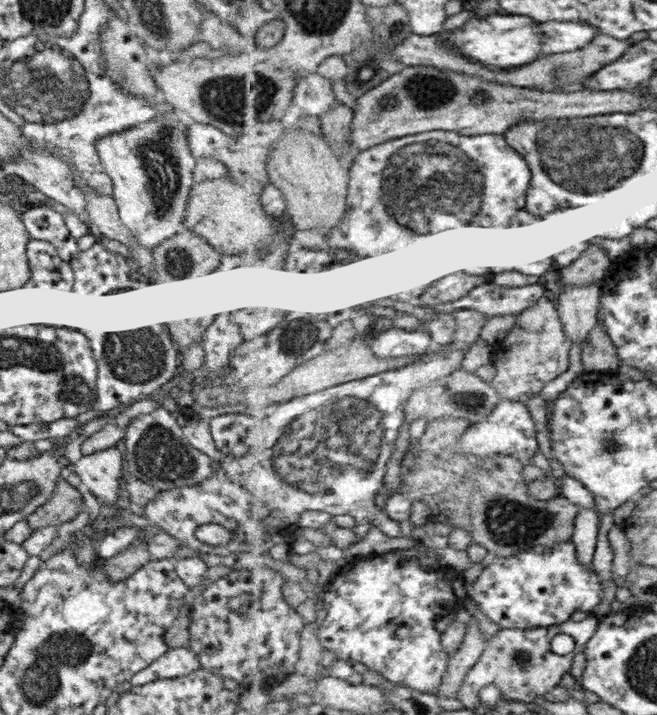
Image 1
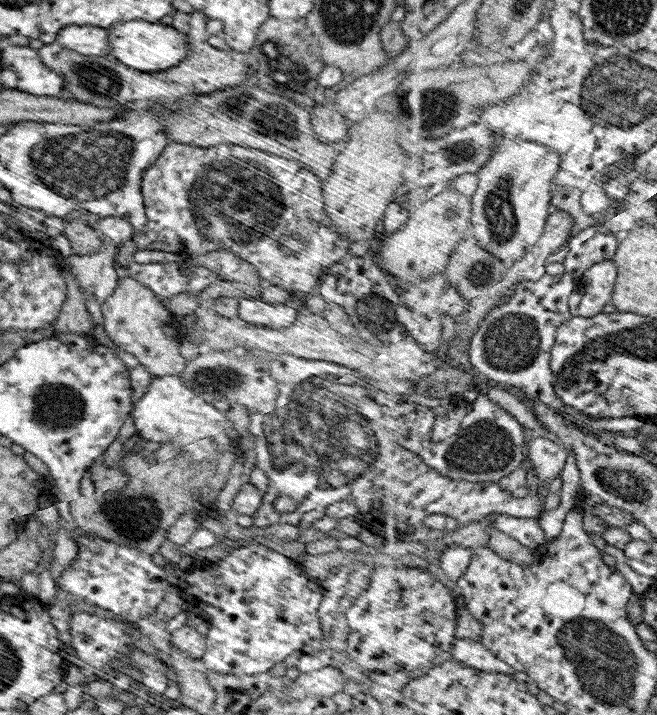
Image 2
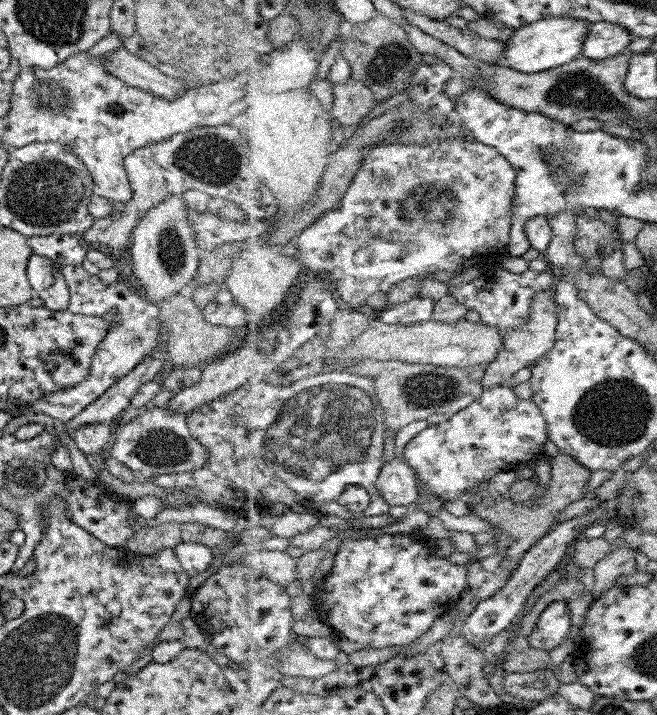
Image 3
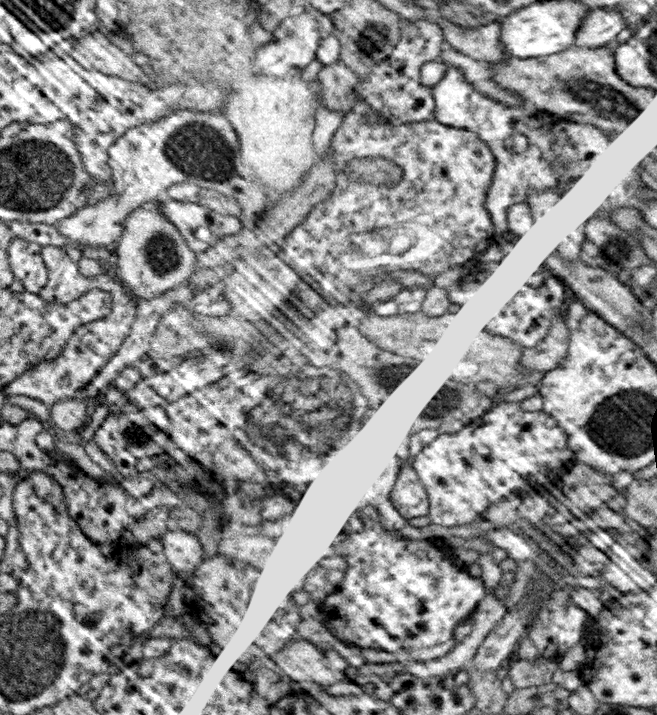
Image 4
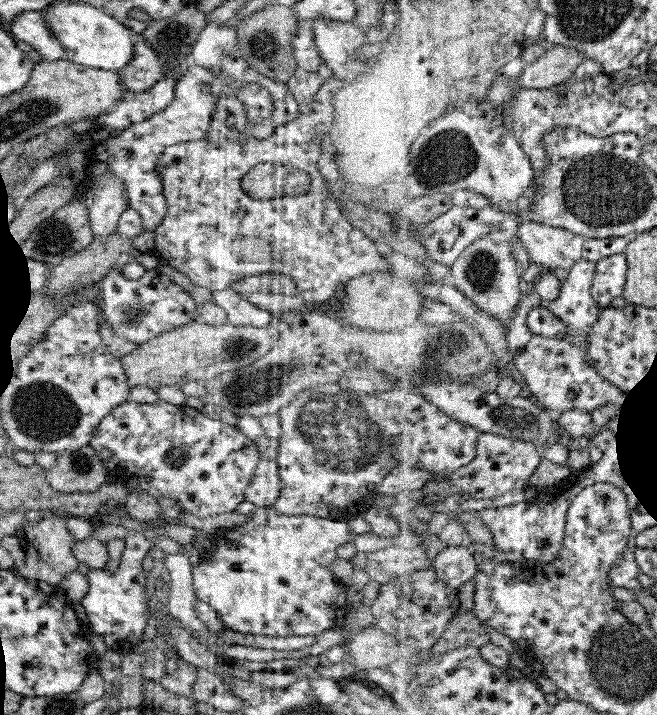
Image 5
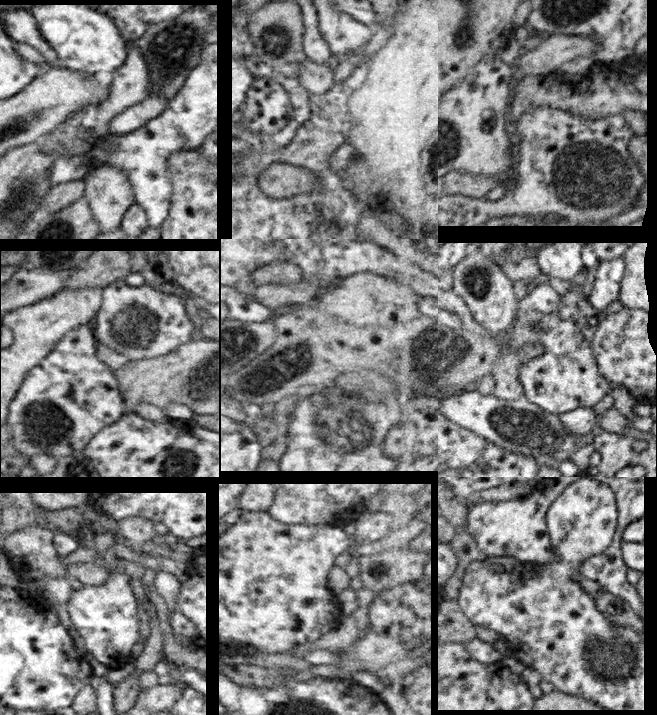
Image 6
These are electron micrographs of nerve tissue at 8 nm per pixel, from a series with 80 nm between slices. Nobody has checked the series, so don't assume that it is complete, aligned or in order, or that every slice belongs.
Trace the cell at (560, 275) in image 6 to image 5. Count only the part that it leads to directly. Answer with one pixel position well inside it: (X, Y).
(552, 249)

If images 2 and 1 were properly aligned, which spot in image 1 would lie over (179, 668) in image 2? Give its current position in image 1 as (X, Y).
(466, 671)

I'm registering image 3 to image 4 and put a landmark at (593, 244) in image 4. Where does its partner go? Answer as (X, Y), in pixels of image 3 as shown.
(582, 235)

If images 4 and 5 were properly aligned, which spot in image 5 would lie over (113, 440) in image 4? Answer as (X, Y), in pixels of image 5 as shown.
(523, 456)

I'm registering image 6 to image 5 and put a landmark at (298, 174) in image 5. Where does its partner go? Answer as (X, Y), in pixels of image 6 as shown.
(311, 174)

